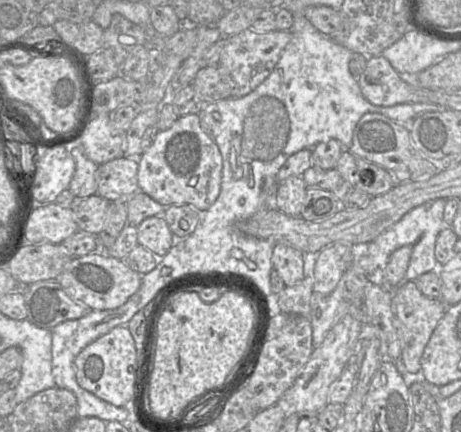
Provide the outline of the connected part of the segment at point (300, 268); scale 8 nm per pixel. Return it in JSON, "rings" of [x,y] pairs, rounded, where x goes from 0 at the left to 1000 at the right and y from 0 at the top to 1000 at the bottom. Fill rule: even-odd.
{"rings":[[[597,563],[590,616],[614,646],[620,664],[655,648],[666,627],[668,593],[649,576],[616,563]]]}

